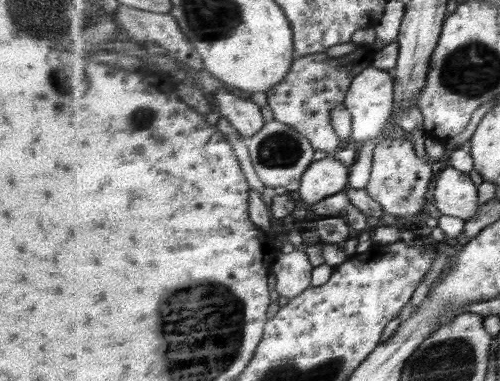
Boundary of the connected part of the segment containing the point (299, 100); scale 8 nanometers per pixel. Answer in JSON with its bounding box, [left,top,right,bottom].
[269,44,378,154]

